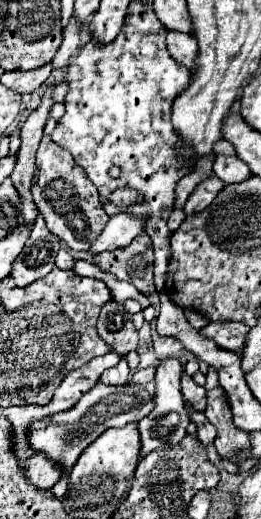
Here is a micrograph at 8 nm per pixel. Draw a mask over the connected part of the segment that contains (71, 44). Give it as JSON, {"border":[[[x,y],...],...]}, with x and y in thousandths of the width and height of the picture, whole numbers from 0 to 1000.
{"border":[[[276,31],[261,50],[245,54],[245,81],[199,116],[199,139],[245,135],[268,127],[284,104],[307,92],[307,62],[314,62],[314,46],[299,46],[299,39],[284,39],[284,31]]]}

